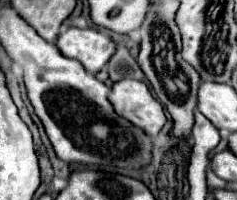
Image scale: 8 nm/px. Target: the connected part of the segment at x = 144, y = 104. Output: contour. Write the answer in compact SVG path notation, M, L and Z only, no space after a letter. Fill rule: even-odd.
M126 79L114 83L110 101L120 115L130 115L134 125L142 127L150 137L158 135L166 123L162 105L154 99L144 81Z

